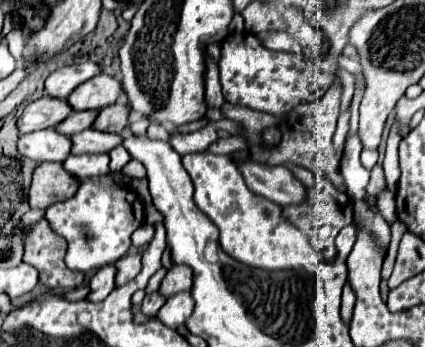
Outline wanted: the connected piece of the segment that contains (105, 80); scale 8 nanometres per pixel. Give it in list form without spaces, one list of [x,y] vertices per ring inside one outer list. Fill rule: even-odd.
[[[95,75],[81,83],[69,97],[67,103],[73,111],[87,111],[87,109],[103,109],[113,105],[119,95],[123,93],[121,83],[109,75]]]

